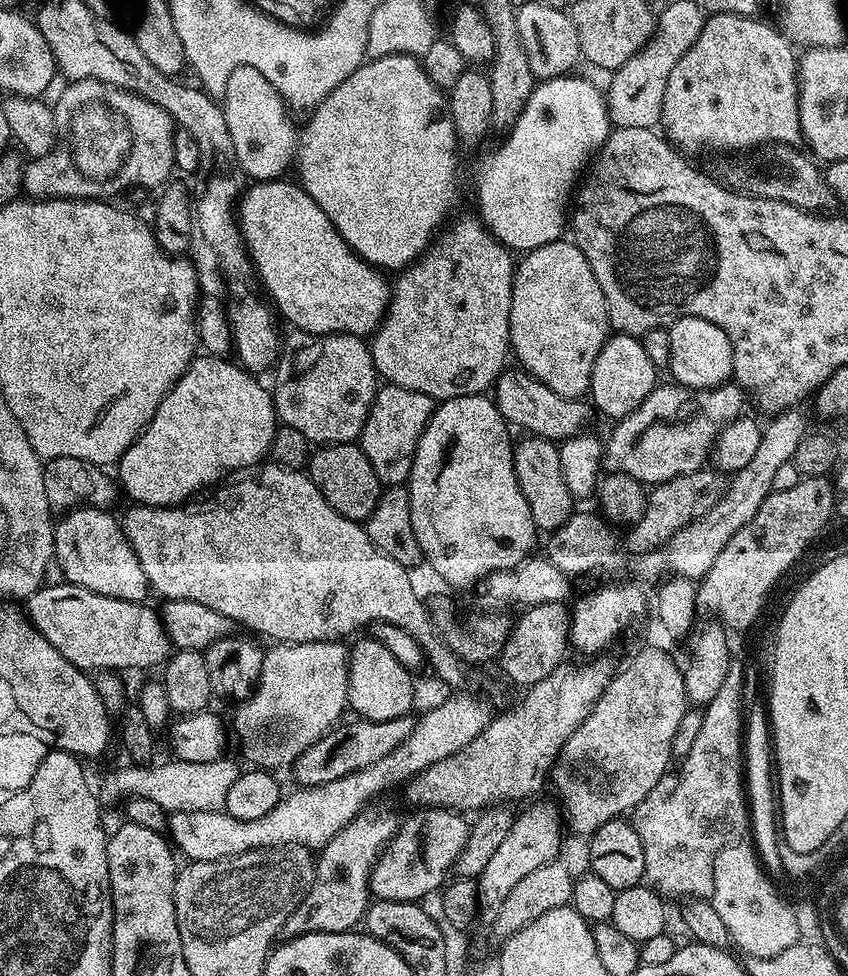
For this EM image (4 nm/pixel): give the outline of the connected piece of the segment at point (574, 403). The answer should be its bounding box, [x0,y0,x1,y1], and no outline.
[494,366,594,442]

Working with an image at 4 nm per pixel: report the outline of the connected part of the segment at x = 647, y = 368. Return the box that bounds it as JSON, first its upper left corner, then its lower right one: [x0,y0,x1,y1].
[590,334,658,421]

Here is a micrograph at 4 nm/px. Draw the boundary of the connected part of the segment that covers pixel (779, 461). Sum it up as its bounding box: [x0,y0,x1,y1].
[636,411,810,581]

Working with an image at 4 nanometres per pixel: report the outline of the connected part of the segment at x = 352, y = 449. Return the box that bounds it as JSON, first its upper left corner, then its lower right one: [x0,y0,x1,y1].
[307,443,382,522]

